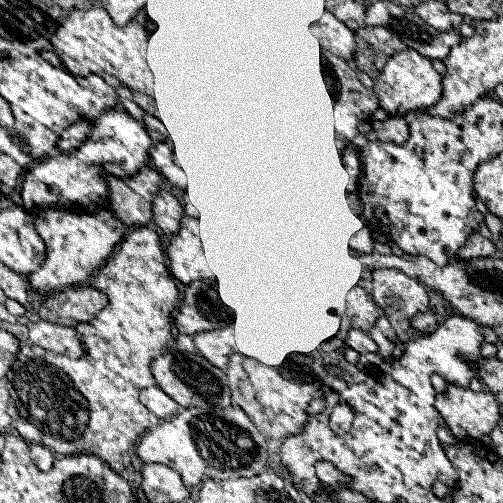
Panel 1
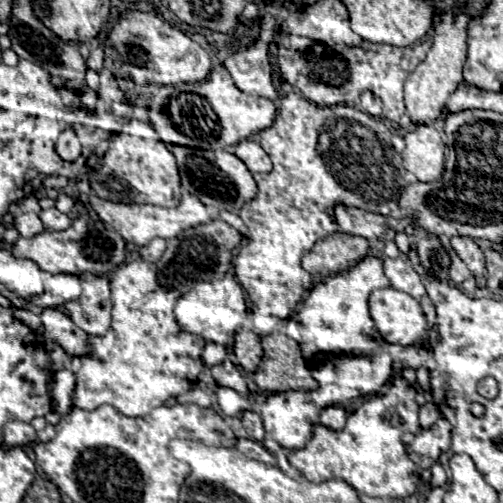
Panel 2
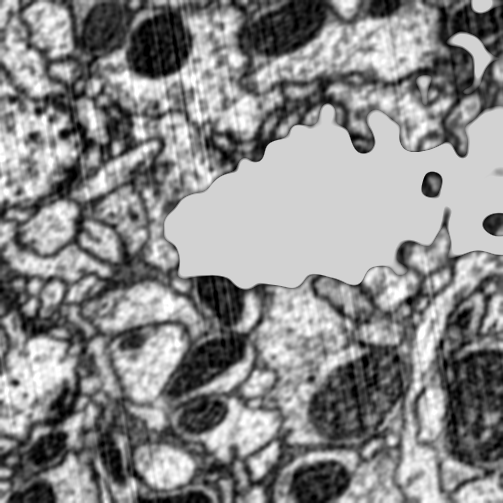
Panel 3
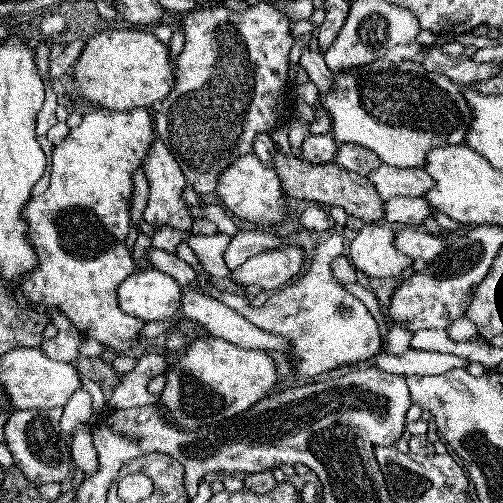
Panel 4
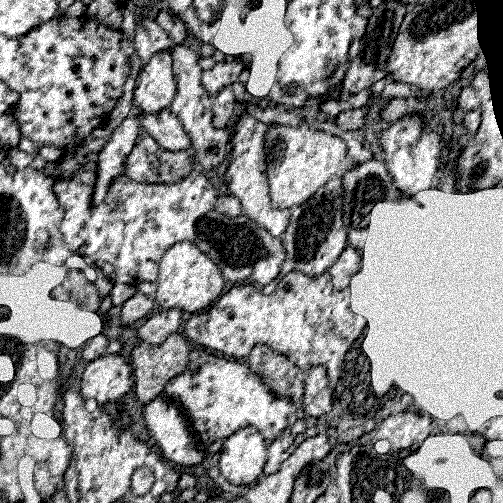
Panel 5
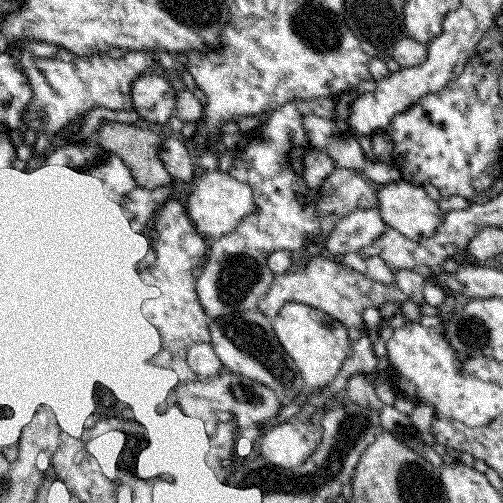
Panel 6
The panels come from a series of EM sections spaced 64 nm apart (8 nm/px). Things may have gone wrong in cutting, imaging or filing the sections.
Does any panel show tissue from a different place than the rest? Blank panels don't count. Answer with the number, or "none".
4

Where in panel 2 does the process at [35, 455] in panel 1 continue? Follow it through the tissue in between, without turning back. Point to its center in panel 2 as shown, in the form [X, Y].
[369, 103]

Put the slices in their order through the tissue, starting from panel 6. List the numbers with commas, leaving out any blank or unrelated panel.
6, 3, 5, 2, 1

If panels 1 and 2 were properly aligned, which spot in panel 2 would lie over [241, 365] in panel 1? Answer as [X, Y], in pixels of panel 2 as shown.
[169, 193]

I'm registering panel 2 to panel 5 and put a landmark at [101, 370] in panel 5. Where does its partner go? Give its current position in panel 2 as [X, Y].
[274, 423]

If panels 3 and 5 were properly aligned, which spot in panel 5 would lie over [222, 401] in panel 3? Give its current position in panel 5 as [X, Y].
[355, 229]

